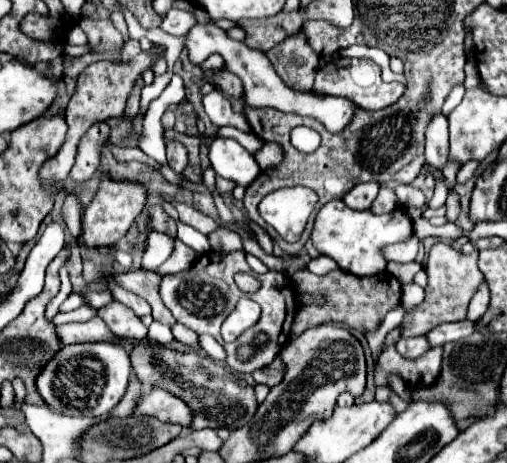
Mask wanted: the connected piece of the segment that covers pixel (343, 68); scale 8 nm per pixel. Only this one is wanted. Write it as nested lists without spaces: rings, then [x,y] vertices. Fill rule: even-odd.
[[[335,57],[325,67],[317,71],[315,85],[311,89],[313,93],[329,93],[329,95],[347,95],[351,101],[355,101],[363,109],[379,111],[399,101],[405,87],[401,83],[385,83],[381,79],[381,67],[371,59],[347,59],[347,57]]]

